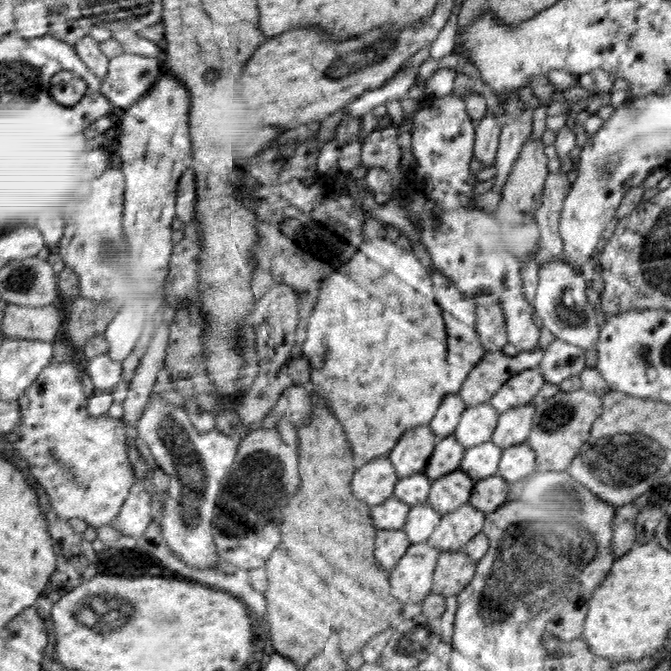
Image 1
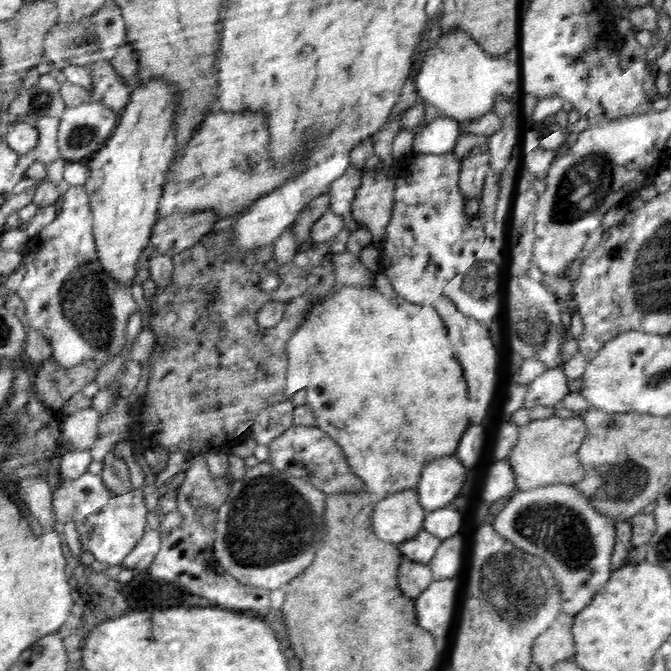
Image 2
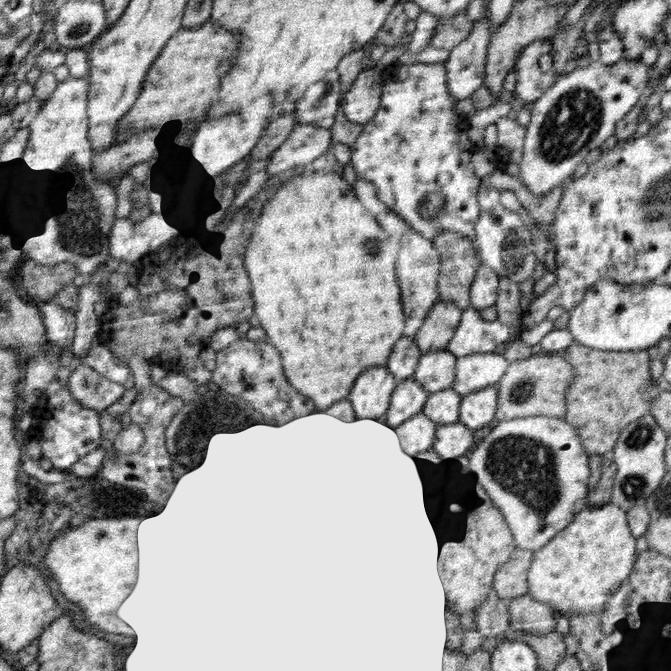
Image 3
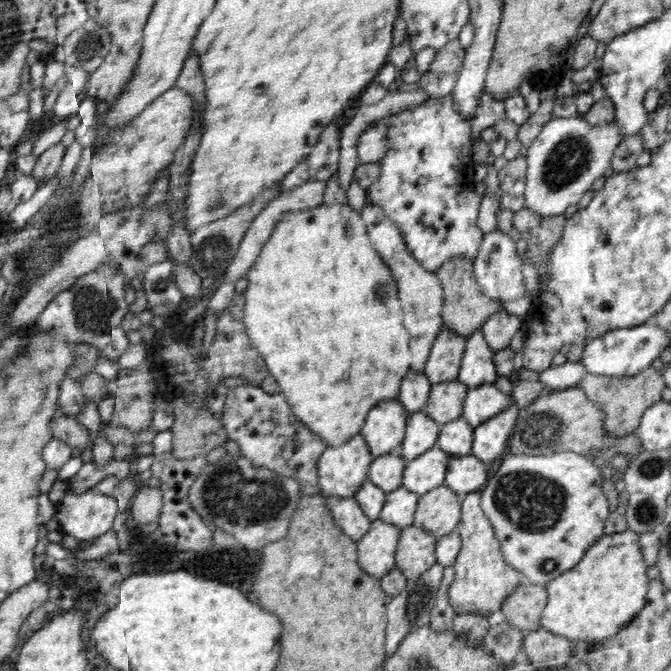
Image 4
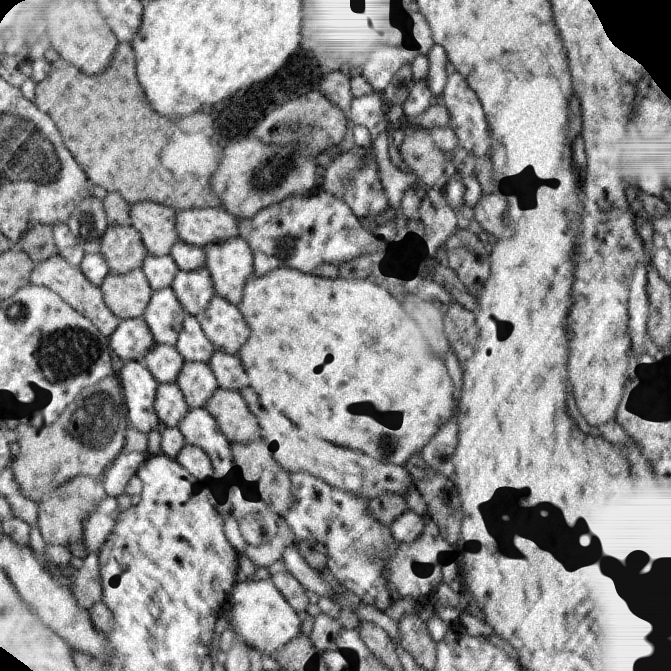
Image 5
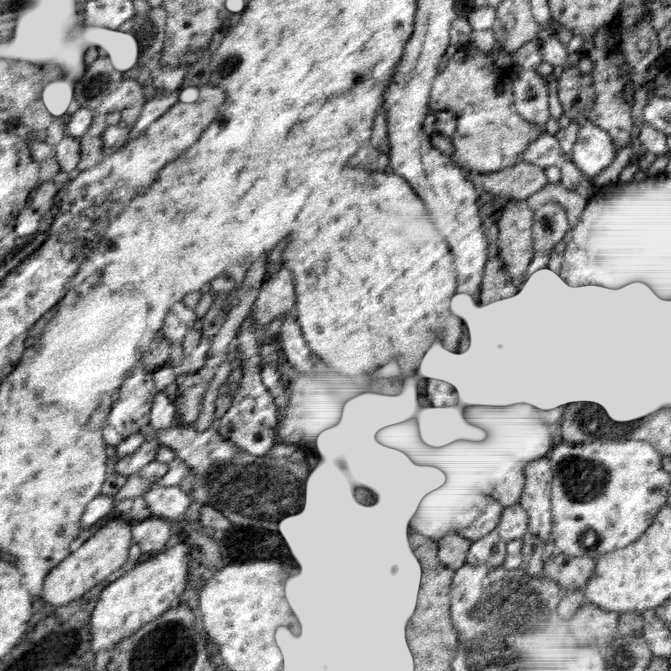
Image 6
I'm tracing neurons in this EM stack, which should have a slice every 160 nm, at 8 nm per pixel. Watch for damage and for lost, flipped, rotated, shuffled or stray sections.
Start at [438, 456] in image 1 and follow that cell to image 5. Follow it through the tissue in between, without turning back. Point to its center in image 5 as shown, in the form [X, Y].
[193, 346]

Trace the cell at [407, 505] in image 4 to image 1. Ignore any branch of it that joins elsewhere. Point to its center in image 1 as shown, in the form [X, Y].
[424, 518]

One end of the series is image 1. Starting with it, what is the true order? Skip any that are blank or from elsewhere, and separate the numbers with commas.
1, 2, 3, 4, 5, 6

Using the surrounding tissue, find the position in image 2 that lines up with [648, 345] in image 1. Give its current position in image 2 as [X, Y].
[634, 369]

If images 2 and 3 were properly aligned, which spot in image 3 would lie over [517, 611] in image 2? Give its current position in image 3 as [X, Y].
[488, 548]

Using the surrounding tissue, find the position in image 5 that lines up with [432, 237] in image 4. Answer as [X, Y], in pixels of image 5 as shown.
[307, 489]

